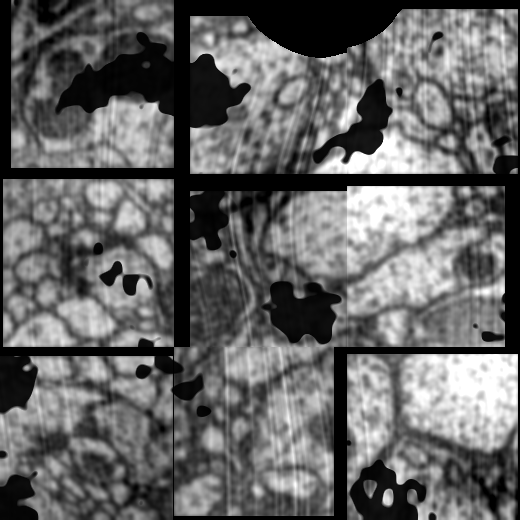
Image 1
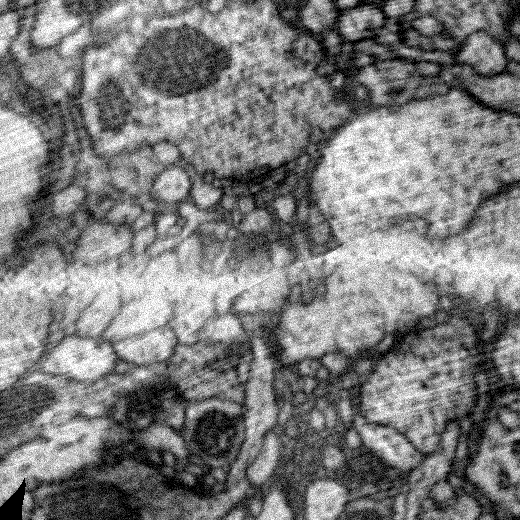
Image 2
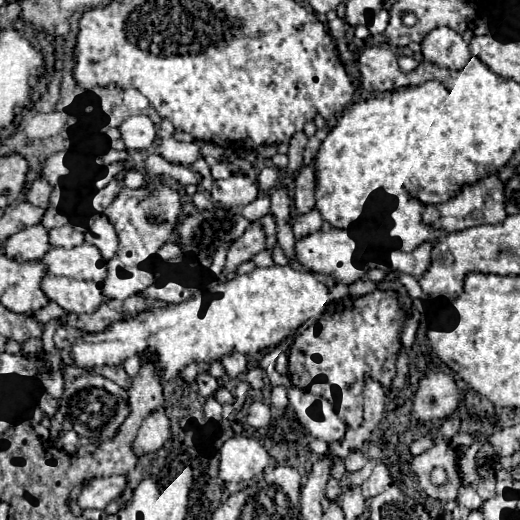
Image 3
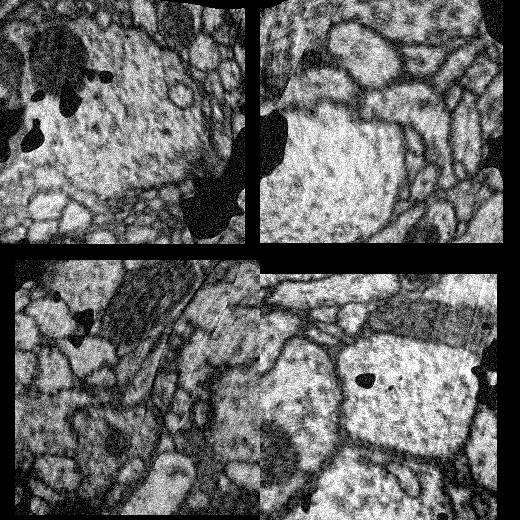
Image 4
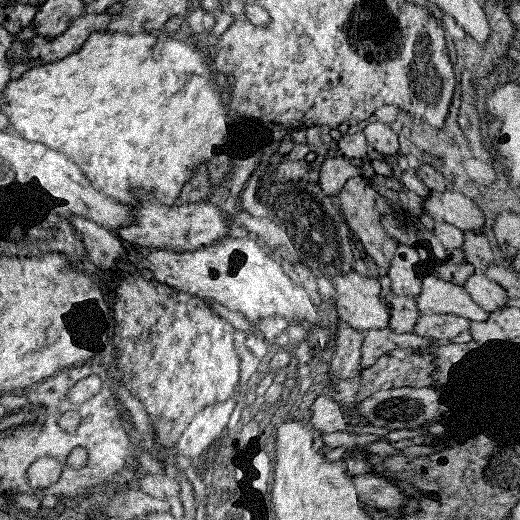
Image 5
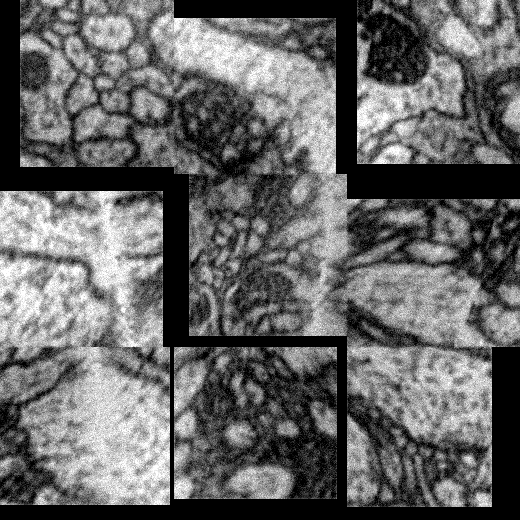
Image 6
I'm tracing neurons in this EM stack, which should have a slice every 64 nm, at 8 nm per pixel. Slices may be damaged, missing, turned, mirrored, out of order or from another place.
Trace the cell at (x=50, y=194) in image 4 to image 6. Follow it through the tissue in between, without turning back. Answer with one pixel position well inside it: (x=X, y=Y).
(x=394, y=157)

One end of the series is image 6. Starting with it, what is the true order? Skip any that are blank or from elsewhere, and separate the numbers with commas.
6, 3, 2, 5, 1, 4

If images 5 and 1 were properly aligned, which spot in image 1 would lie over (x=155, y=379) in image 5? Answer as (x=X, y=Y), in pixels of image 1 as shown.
(x=356, y=442)

